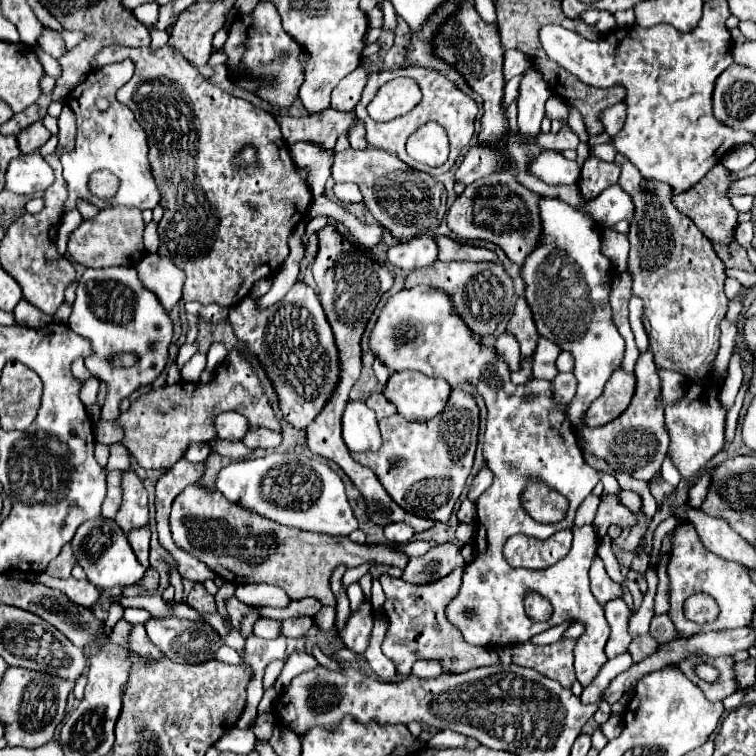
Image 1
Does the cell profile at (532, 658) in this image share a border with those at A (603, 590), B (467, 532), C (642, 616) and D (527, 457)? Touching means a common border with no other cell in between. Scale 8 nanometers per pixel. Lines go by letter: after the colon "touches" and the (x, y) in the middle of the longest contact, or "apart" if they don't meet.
A: apart
B: apart
C: apart
D: touches (573, 661)

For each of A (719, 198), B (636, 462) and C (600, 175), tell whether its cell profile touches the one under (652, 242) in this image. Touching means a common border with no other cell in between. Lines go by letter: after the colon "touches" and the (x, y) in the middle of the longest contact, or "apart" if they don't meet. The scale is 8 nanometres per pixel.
A: touches (691, 220)
B: touches (653, 357)
C: touches (620, 170)

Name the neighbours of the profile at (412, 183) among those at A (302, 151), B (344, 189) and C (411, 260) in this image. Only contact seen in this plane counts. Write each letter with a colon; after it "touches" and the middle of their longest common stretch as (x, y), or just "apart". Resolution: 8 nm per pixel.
A: touches (332, 164)
B: touches (357, 186)
C: touches (414, 236)

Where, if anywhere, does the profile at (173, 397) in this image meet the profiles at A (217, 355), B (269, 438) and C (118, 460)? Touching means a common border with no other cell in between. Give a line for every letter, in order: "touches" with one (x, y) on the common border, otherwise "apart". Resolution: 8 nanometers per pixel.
A: touches (220, 362)
B: touches (265, 428)
C: touches (125, 447)

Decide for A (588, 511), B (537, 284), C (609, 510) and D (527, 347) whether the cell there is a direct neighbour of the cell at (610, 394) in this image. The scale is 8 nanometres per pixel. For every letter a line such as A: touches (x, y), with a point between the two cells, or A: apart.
A: apart
B: touches (600, 396)
C: apart
D: apart

